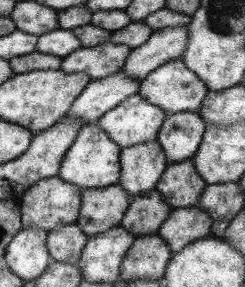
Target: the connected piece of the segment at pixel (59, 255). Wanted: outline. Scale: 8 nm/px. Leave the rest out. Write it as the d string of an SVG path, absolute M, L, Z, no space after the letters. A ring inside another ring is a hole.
M74 223L47 231L45 244L53 260L77 265L86 241L87 235Z

